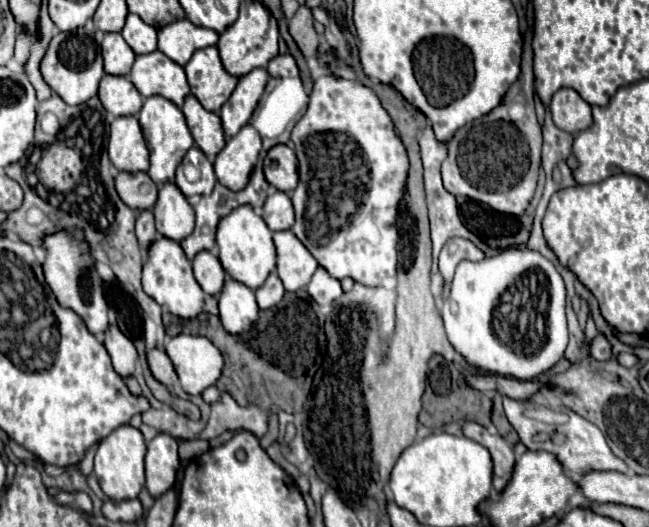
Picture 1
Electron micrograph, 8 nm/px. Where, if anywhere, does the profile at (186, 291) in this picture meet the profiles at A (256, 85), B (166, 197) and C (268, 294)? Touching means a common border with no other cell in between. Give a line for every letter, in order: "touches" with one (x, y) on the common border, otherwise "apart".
A: apart
B: touches (168, 238)
C: apart

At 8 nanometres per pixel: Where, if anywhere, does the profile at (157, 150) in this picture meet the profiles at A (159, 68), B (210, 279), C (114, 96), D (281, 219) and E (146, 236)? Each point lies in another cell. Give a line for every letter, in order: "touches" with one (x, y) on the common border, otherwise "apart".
A: touches (165, 99)
B: apart
C: touches (141, 107)
D: apart
E: apart

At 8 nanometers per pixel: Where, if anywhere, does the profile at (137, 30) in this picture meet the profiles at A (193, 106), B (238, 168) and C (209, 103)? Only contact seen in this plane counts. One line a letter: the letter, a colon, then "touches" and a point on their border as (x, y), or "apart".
A: apart
B: apart
C: apart

